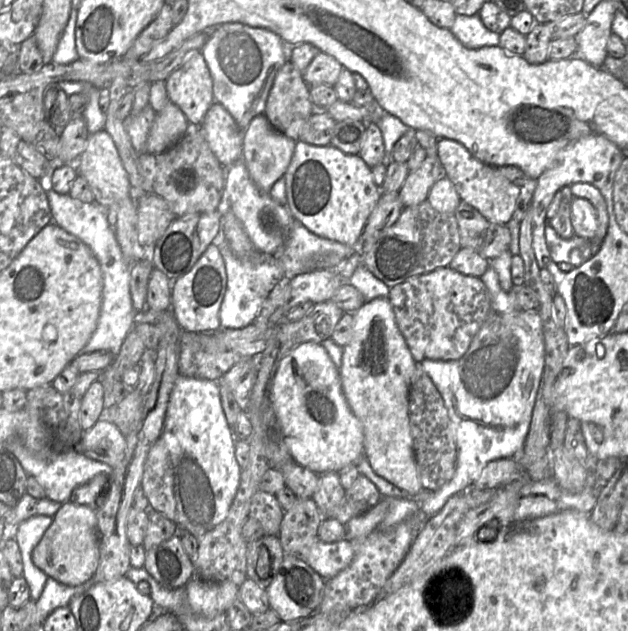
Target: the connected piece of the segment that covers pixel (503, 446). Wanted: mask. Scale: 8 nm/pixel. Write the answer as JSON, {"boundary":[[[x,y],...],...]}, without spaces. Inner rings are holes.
{"boundary":[[[507,250],[490,259],[488,269],[480,277],[490,295],[490,309],[466,353],[456,360],[425,359],[420,362],[421,368],[429,375],[443,398],[457,446],[457,462],[453,477],[428,496],[431,503],[438,505],[438,512],[449,498],[470,487],[479,478],[488,462],[500,458],[517,458],[529,432],[545,367],[545,343],[540,313],[517,310],[509,297],[509,292],[514,287],[511,279],[512,256],[513,254]]]}

